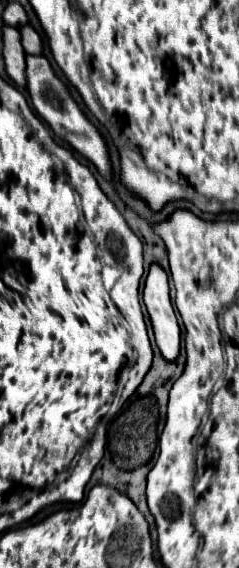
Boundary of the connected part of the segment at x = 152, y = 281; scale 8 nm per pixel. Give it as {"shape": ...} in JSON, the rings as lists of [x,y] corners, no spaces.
{"shape":[[[157,264],[151,266],[149,276],[145,280],[143,302],[145,302],[147,314],[149,314],[153,332],[155,332],[157,348],[167,362],[173,362],[179,356],[181,332],[179,332],[177,316],[175,316],[171,300],[169,300],[167,274]]]}

